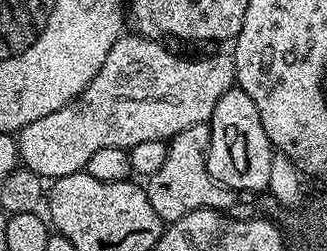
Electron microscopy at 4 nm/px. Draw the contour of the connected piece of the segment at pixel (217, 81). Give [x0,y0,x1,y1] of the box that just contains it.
[16,32,235,180]

